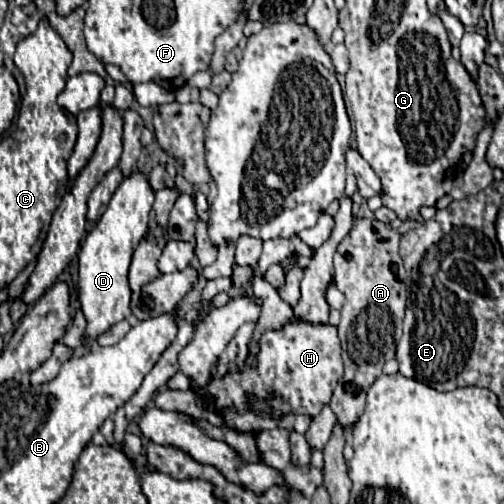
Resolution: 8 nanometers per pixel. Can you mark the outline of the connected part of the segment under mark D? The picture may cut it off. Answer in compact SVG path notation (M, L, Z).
M133 170L121 180L117 190L111 196L111 202L105 214L97 220L95 228L87 234L81 252L79 252L79 302L87 318L85 328L85 348L91 348L97 336L109 330L119 320L127 318L131 290L127 282L127 270L131 264L133 250L147 232L149 212L153 206L153 188L147 176L139 170Z

